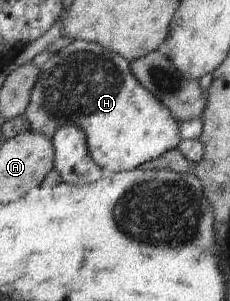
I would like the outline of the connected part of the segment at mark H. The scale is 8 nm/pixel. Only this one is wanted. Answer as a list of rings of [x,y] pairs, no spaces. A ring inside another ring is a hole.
[[[74,40],[47,59],[39,67],[32,99],[42,101],[41,107],[56,119],[58,127],[70,127],[72,123],[81,128],[90,157],[103,170],[109,169],[116,173],[136,169],[143,163],[173,150],[182,140],[178,122],[173,118],[171,111],[132,75],[129,61],[94,42]]]

